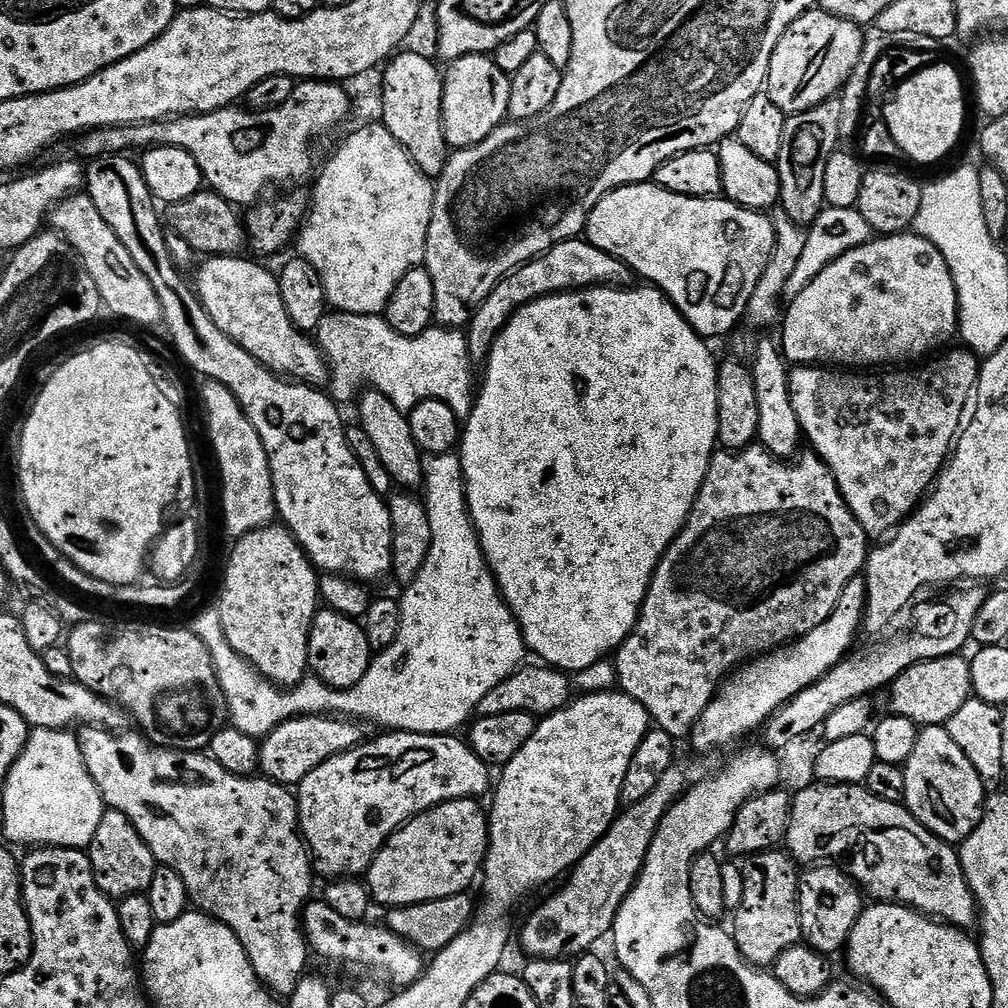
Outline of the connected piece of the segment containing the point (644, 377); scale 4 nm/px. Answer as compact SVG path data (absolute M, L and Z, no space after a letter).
M597 286L555 292L553 296L541 296L517 310L492 343L484 385L481 388L479 385L458 445L458 455L464 467L468 513L480 539L480 548L488 560L488 569L500 585L500 595L518 622L527 651L541 656L545 665L565 674L583 674L586 666L594 666L594 662L611 657L632 633L654 570L674 538L684 529L718 448L717 357L712 357L711 350L704 345L707 344L705 337L684 321L684 315L659 288L636 287Z

